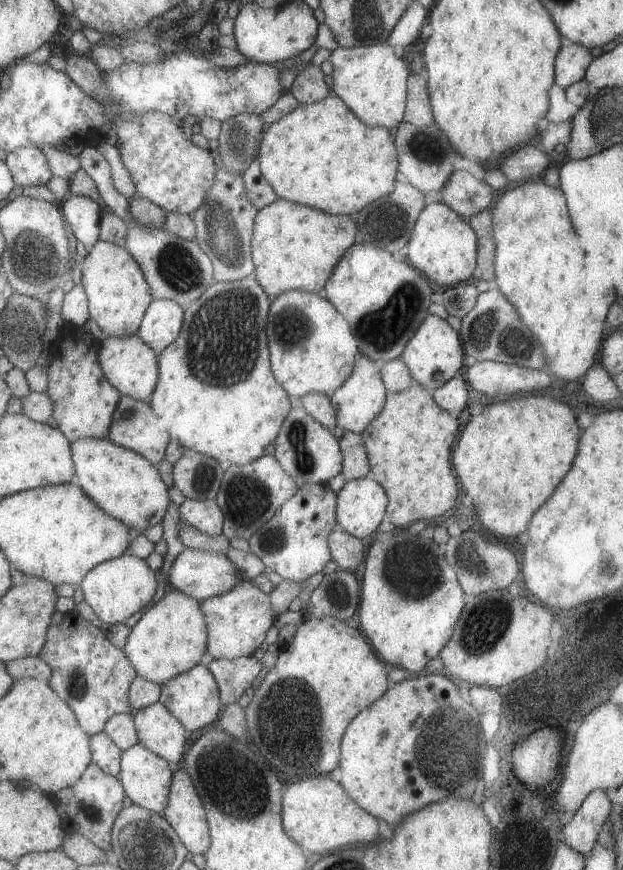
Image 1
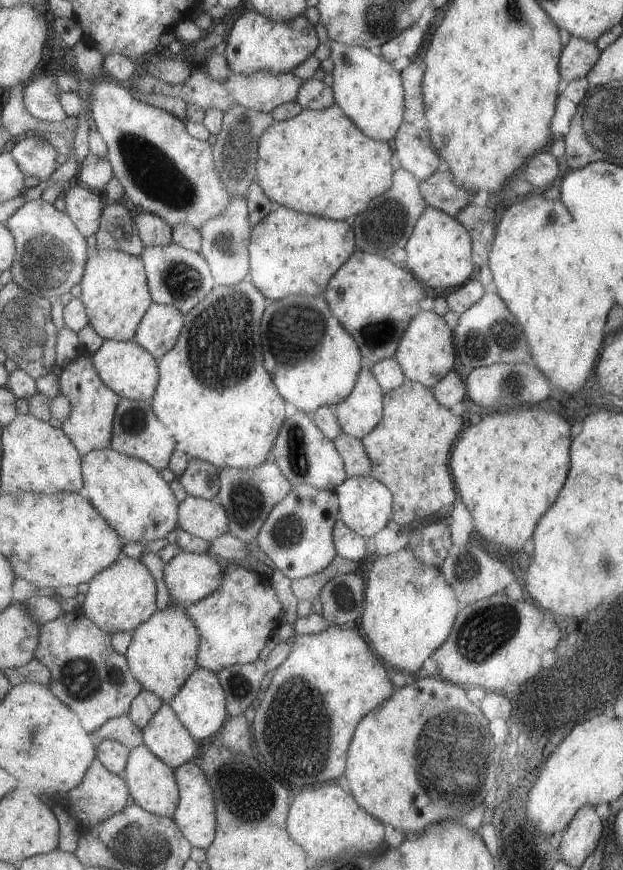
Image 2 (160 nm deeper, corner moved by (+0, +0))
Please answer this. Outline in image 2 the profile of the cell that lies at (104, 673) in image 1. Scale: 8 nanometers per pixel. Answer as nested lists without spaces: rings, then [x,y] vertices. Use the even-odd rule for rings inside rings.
[[[83,611],[62,613],[60,618],[41,627],[41,644],[37,650],[36,659],[52,671],[53,681],[50,688],[53,694],[76,712],[84,728],[92,734],[109,720],[129,715],[133,700],[144,690],[143,684],[133,675],[127,656],[121,656],[115,650],[111,642],[111,634],[97,626],[91,618],[83,614]]]

